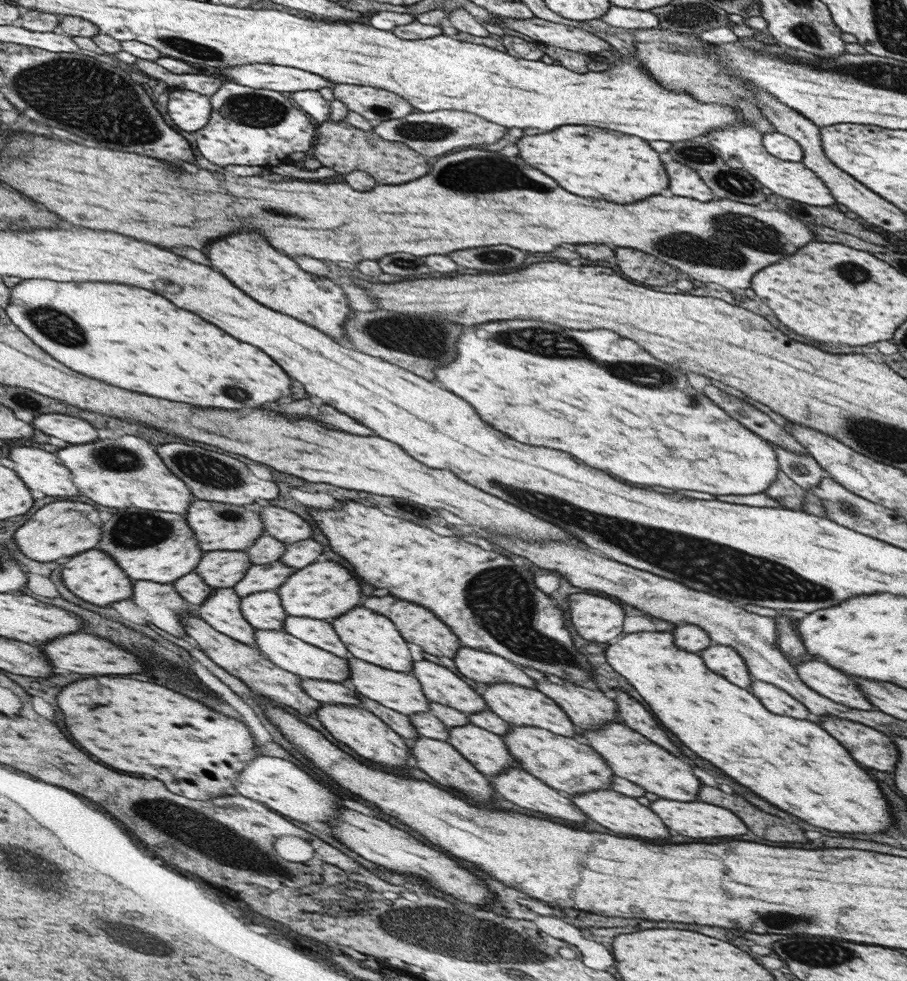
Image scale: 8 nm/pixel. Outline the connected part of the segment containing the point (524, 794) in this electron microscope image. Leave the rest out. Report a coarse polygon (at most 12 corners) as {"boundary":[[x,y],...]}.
{"boundary":[[520,768],[490,778],[502,798],[552,818],[588,820]]}

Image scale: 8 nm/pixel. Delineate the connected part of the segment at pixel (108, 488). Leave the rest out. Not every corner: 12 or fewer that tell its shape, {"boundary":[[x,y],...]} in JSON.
{"boundary":[[138,436],[55,454],[108,508],[184,514],[194,500]]}

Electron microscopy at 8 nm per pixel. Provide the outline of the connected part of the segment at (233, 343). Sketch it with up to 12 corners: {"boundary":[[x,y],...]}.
{"boundary":[[28,279],[8,314],[90,378],[204,408],[290,396],[144,288]]}

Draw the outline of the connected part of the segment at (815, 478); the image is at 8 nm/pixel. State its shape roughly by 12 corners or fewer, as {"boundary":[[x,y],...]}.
{"boundary":[[774,443],[780,471],[803,489],[827,475],[812,455]]}

